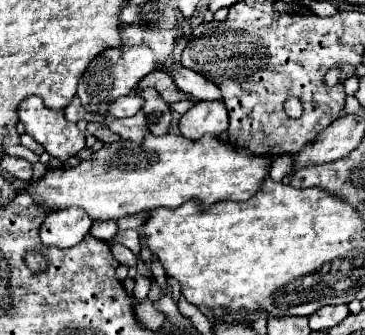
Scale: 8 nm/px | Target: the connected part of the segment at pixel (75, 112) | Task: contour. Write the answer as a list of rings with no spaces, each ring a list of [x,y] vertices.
[[[74,97],[72,103],[64,109],[64,115],[66,115],[66,119],[72,121],[72,123],[76,123],[76,121],[80,121],[80,119],[84,119],[84,121],[94,121],[94,115],[90,115],[90,113],[86,113],[86,111],[82,109],[78,97]]]

